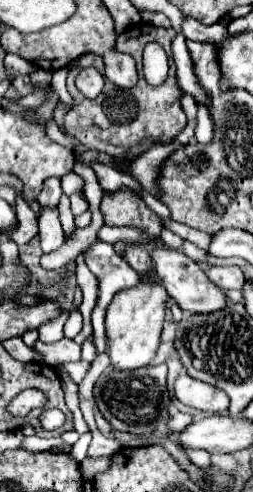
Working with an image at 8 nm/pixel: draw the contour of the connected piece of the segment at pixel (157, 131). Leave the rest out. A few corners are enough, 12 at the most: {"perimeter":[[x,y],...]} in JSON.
{"perimeter":[[176,66],[162,86],[110,80],[96,100],[74,86],[64,130],[130,162],[186,126]]}

